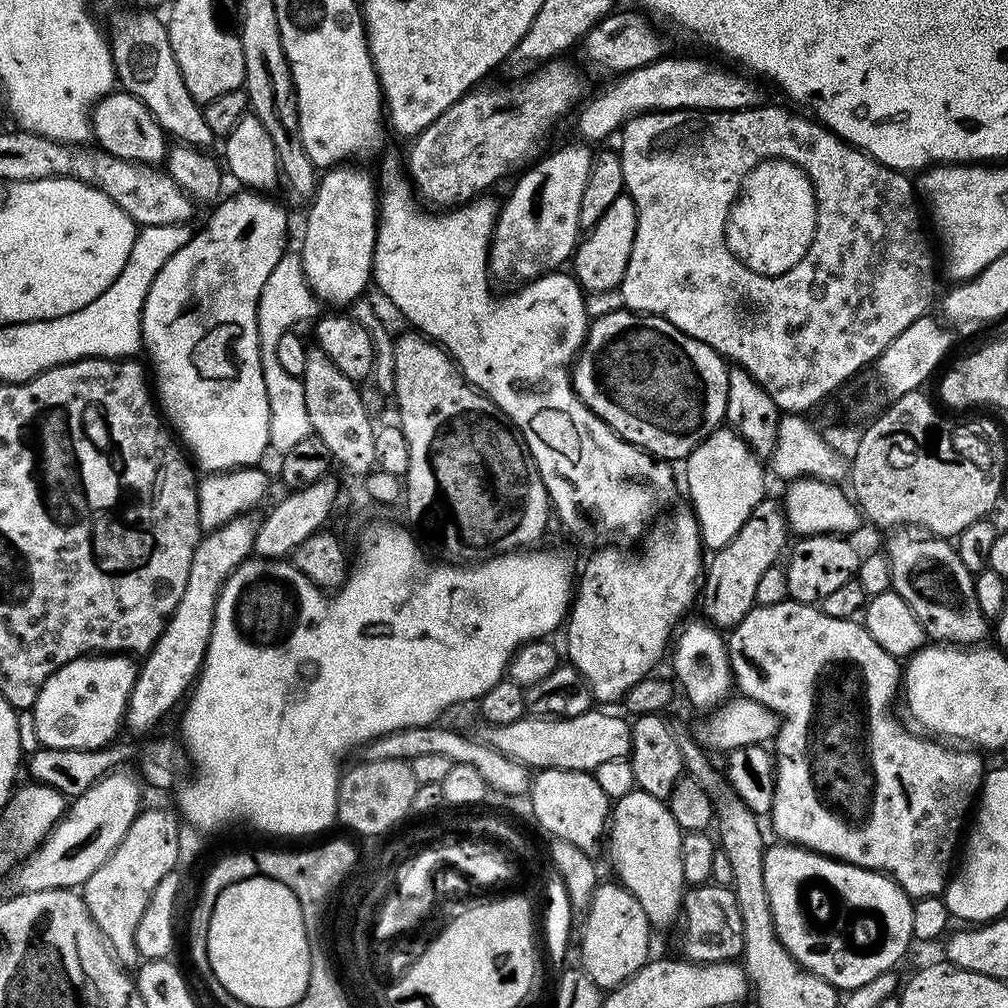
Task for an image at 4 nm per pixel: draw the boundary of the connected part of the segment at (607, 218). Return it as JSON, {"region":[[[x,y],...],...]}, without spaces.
{"region":[[[627,194],[615,198],[601,220],[577,243],[574,253],[574,279],[585,293],[608,292],[619,289],[626,274],[631,250],[634,249],[635,230],[638,226],[636,207]]]}

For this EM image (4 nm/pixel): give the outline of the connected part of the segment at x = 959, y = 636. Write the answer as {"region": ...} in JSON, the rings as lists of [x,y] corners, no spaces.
{"region":[[[931,534],[921,540],[892,540],[886,559],[892,575],[891,591],[906,602],[922,626],[925,637],[952,646],[976,646],[990,636],[990,620],[982,614],[976,597],[973,573],[962,566],[955,547],[947,539]]]}

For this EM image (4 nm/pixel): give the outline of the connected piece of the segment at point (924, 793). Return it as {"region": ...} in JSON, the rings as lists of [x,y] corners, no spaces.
{"region":[[[786,599],[778,606],[757,606],[751,608],[742,618],[737,628],[727,633],[728,665],[732,667],[732,679],[737,689],[741,688],[747,699],[758,702],[772,711],[780,719],[778,735],[774,745],[774,771],[776,785],[774,786],[774,802],[770,813],[772,828],[781,841],[793,846],[808,848],[811,852],[819,852],[822,856],[831,856],[834,860],[843,860],[845,864],[853,864],[859,868],[869,868],[871,872],[882,872],[891,876],[896,885],[910,898],[921,900],[927,896],[938,896],[943,893],[954,868],[954,857],[966,828],[966,821],[973,811],[978,799],[980,785],[984,783],[986,764],[983,764],[971,751],[959,752],[959,747],[937,742],[924,734],[915,731],[907,732],[896,725],[892,717],[892,703],[897,703],[898,693],[902,688],[902,664],[897,657],[881,650],[874,638],[865,630],[863,623],[855,619],[838,620],[830,618],[819,607],[810,604],[800,604],[797,600]]]}

